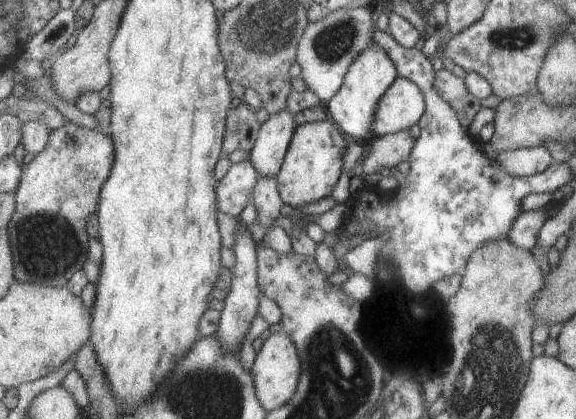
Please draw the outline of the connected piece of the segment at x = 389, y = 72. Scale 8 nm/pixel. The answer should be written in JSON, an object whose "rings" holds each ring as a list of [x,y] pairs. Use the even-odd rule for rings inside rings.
{"rings":[[[373,41],[372,45],[355,58],[354,64],[348,69],[342,88],[326,104],[330,110],[331,119],[339,123],[344,134],[348,134],[349,137],[353,137],[354,140],[367,146],[369,141],[375,138],[372,137],[372,126],[375,124],[375,112],[379,101],[382,100],[383,94],[394,84],[398,76],[395,61],[382,46]]]}

